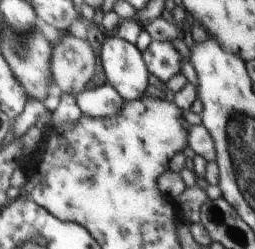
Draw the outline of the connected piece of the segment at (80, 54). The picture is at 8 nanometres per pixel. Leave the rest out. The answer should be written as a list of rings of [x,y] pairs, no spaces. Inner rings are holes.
[[[65,33],[63,40],[53,48],[51,75],[57,88],[77,95],[86,88],[96,70],[96,54],[86,40]]]

